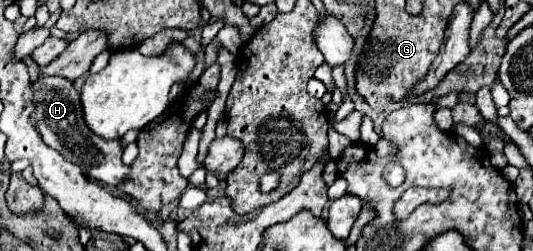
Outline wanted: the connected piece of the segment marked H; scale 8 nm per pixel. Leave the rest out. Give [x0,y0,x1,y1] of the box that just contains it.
[32,75,132,187]

